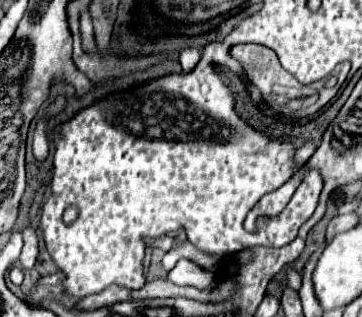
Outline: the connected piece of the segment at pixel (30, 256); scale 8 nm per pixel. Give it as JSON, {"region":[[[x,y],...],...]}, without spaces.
{"region":[[[24,228],[24,248],[22,248],[19,263],[23,269],[32,269],[38,258],[38,235],[34,228]]]}

